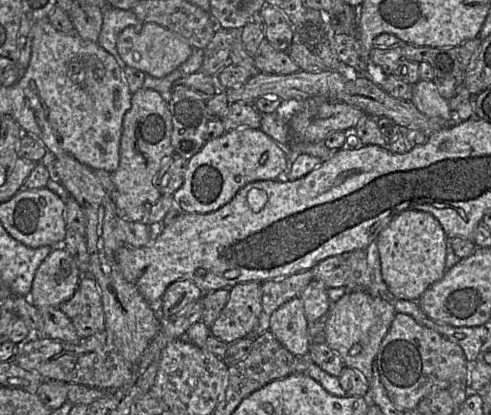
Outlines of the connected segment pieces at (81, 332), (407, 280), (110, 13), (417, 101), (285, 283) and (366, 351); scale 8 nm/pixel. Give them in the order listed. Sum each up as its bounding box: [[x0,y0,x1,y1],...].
[[59,274,106,338],[375,210,446,301],[98,7,141,68],[412,79,458,121],[247,270,313,340],[323,291,395,384]]

